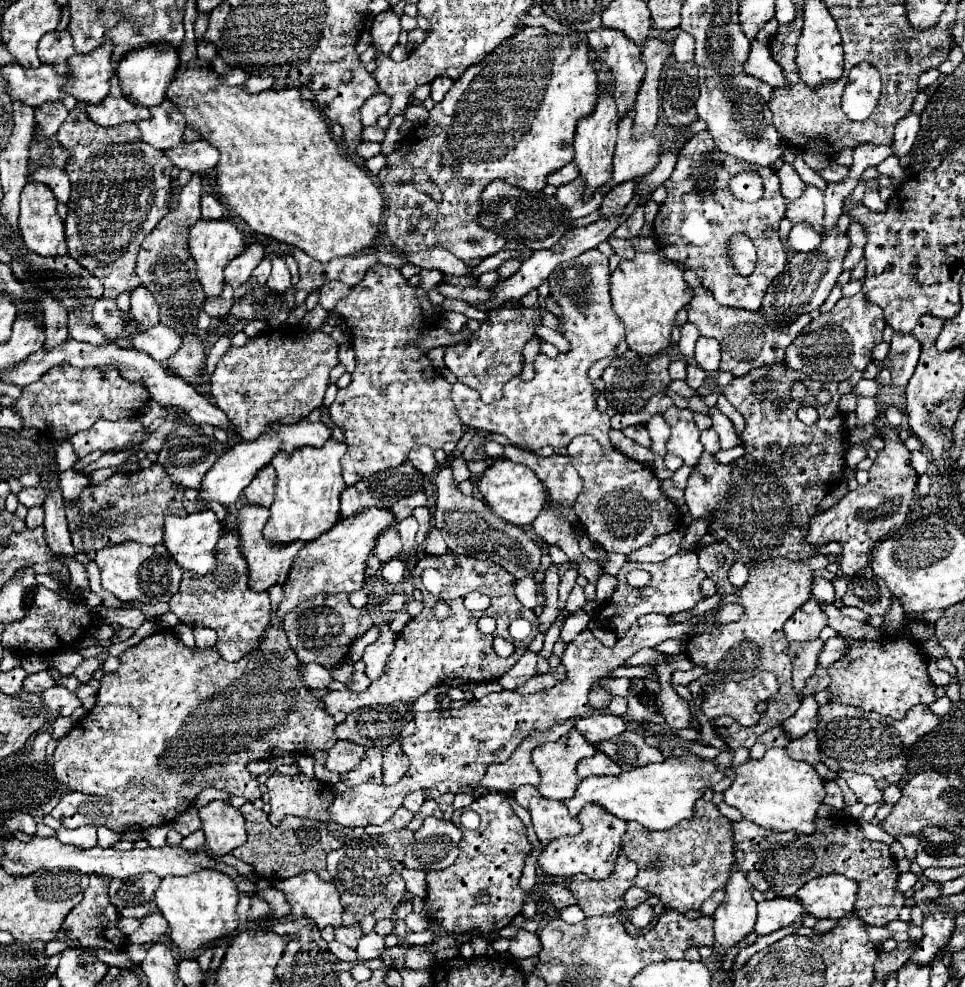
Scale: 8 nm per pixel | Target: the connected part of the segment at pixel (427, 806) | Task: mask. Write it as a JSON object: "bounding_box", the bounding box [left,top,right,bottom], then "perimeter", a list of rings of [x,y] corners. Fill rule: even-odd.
{"bounding_box":[407,800,443,832],"perimeter":[[[425,800],[425,802],[423,802],[423,806],[421,806],[421,808],[415,812],[413,820],[407,824],[407,828],[415,832],[417,828],[421,828],[421,824],[423,824],[423,820],[425,820],[427,816],[443,818],[443,812],[441,812],[441,808],[437,806],[437,802],[435,802],[435,800]]]}

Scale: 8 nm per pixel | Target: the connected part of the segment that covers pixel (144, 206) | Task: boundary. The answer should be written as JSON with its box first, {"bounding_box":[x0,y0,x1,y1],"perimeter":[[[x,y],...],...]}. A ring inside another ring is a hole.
{"bounding_box":[57,104,171,300],"perimeter":[[[77,104],[75,110],[69,112],[67,120],[61,124],[57,132],[57,142],[69,150],[69,162],[65,164],[65,172],[71,180],[71,198],[69,212],[65,218],[65,236],[69,246],[69,256],[73,256],[85,270],[97,276],[105,288],[105,298],[115,300],[123,292],[133,292],[133,288],[141,286],[135,274],[135,258],[143,238],[159,224],[163,216],[169,214],[171,204],[171,160],[163,150],[157,150],[139,140],[139,128],[135,124],[123,124],[117,128],[101,128],[91,122],[85,114],[87,104]]]}

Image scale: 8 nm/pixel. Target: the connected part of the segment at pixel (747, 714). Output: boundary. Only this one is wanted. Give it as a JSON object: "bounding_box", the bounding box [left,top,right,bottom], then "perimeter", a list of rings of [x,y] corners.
{"bounding_box":[703,672,779,726],"perimeter":[[[761,672],[759,676],[743,682],[709,686],[707,700],[703,702],[703,712],[707,718],[727,714],[741,726],[755,726],[759,722],[757,704],[773,700],[777,690],[779,686],[771,672]]]}

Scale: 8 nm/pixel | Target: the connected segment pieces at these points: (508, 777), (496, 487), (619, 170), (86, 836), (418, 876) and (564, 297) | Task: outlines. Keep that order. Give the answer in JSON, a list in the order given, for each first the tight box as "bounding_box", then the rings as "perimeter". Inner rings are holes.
[{"bounding_box":[481,720,575,792],"perimeter":[[[567,720],[565,724],[555,724],[549,732],[531,732],[513,752],[513,756],[501,764],[491,764],[481,784],[487,790],[495,792],[515,792],[523,784],[539,784],[539,772],[531,764],[531,752],[545,742],[555,742],[559,738],[569,736],[569,730],[575,726],[575,720]]]},{"bounding_box":[477,458,547,526],"perimeter":[[[497,458],[489,464],[489,468],[479,476],[477,488],[483,500],[489,504],[489,508],[497,512],[497,516],[517,526],[529,526],[547,504],[547,490],[541,484],[541,480],[537,480],[537,476],[523,464],[505,458]]]},{"bounding_box":[609,116,659,186],"perimeter":[[[623,116],[617,126],[617,144],[615,144],[615,158],[613,158],[613,180],[609,186],[617,186],[627,180],[641,178],[649,174],[659,162],[659,140],[653,134],[641,136],[635,140],[631,136],[633,120]]]},{"bounding_box":[57,826,97,848],"perimeter":[[[83,826],[77,830],[69,830],[69,828],[59,828],[57,830],[57,838],[65,844],[73,844],[79,848],[93,848],[97,846],[97,834],[95,834],[95,826]]]},{"bounding_box":[402,868,427,897],"perimeter":[[[405,868],[402,870],[402,877],[407,884],[407,890],[414,896],[425,897],[427,892],[425,892],[425,872],[421,870],[409,870]]]},{"bounding_box":[451,250,625,450],"perimeter":[[[599,250],[583,252],[577,260],[559,264],[547,282],[553,290],[555,302],[563,308],[563,320],[559,320],[559,324],[563,328],[563,336],[571,342],[571,350],[557,358],[539,354],[533,362],[535,378],[525,382],[521,376],[515,376],[505,384],[503,398],[493,404],[483,404],[479,392],[461,382],[453,384],[451,400],[455,402],[463,424],[503,434],[511,442],[529,450],[539,450],[543,446],[563,448],[579,434],[589,434],[599,440],[601,446],[609,448],[609,416],[595,408],[595,388],[587,378],[591,364],[599,358],[611,356],[617,344],[625,340],[625,328],[613,312],[609,298],[609,258]],[[573,322],[583,322],[583,326]]]}]

